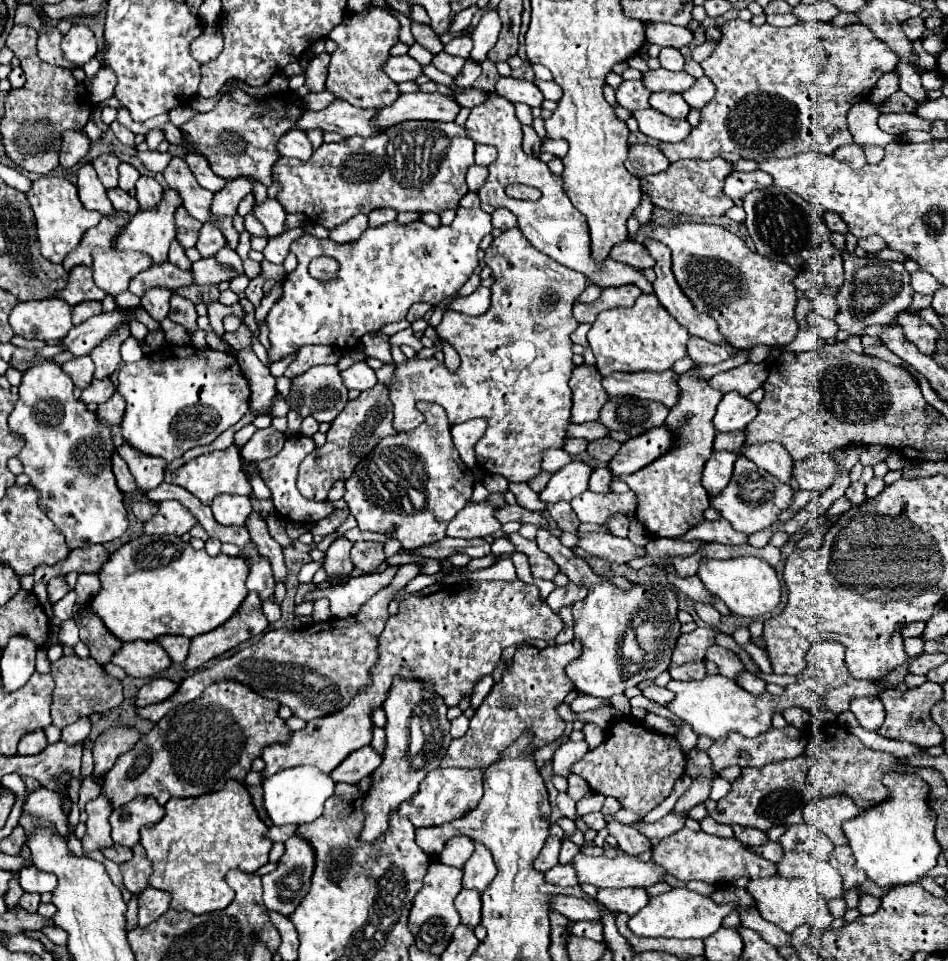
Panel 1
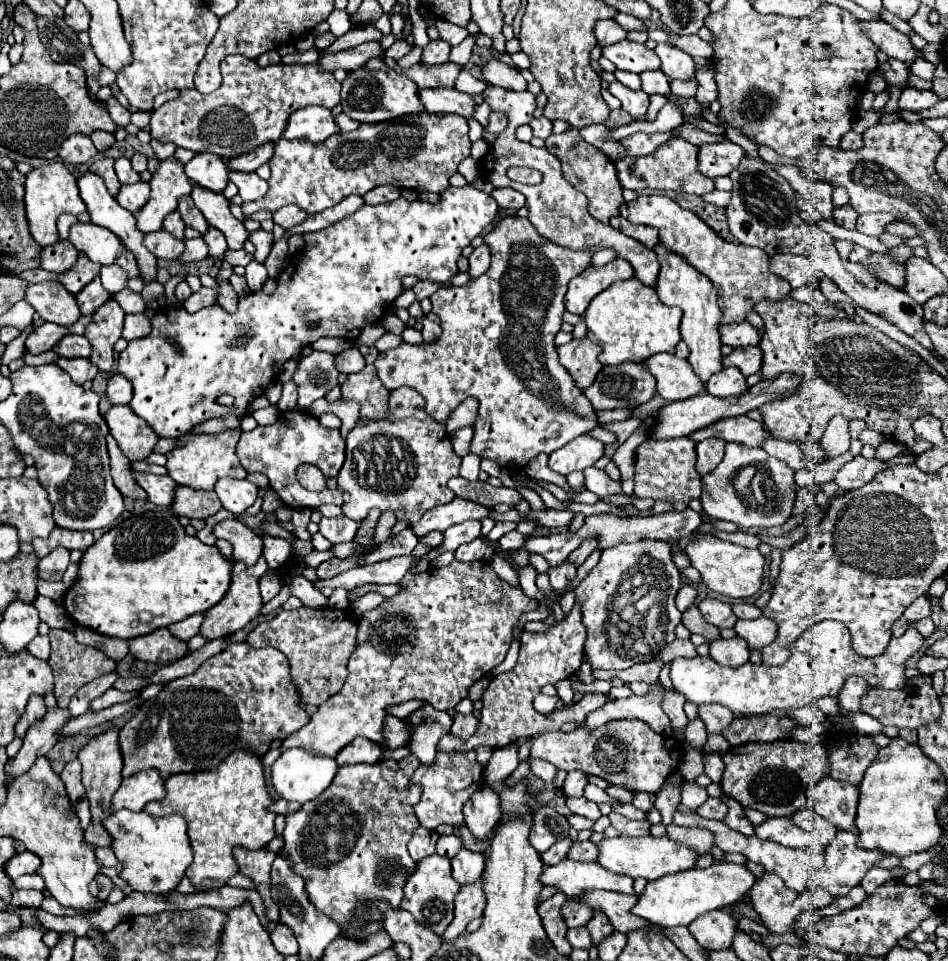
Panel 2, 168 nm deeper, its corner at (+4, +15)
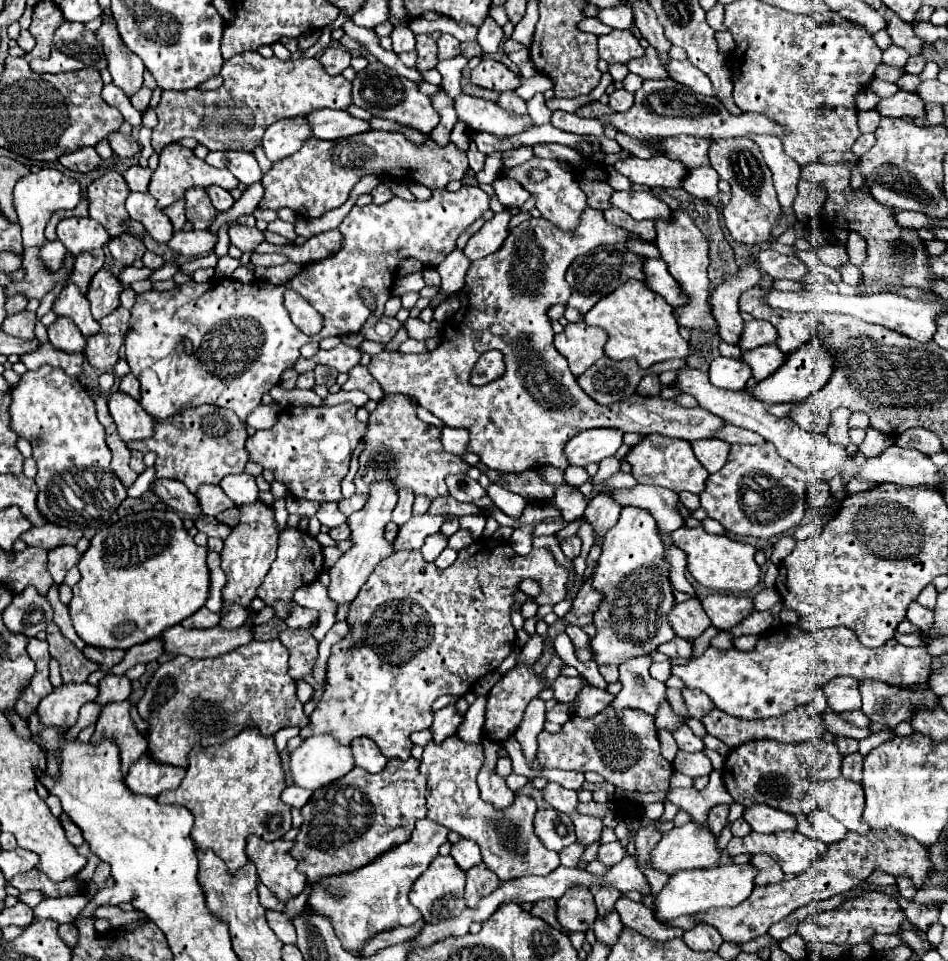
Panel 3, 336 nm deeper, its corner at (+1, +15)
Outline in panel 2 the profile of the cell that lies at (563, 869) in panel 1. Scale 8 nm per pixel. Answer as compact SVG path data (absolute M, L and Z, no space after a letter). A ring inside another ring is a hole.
M576 841L570 847L568 859L574 859L574 861L598 861L598 847L592 841L582 841L582 843Z

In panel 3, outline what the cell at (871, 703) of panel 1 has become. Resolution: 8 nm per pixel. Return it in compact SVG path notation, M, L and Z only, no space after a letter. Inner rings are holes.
M835 677L823 687L829 709L833 713L847 713L861 709L859 681L853 677Z

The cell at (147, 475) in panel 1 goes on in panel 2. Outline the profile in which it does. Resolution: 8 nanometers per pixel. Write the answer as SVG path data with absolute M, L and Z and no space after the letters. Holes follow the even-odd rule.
M112 405L104 419L118 447L130 461L142 461L152 453L158 435L128 405Z

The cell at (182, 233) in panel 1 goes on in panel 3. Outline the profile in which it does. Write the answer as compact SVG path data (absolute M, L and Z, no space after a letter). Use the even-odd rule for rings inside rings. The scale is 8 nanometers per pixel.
M193 187L185 193L185 215L195 229L209 229L215 219L215 209L209 201L209 195L201 187Z

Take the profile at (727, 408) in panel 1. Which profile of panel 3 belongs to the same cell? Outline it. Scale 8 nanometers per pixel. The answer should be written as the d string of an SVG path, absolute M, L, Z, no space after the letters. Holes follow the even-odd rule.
M717 357L709 365L709 377L715 387L741 391L751 377L751 369L741 359L729 359L729 357Z

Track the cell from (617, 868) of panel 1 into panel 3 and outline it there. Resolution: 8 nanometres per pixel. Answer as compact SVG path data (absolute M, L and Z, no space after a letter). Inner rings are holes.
M695 823L673 827L649 853L649 867L659 873L675 873L681 869L703 869L719 863L715 837Z

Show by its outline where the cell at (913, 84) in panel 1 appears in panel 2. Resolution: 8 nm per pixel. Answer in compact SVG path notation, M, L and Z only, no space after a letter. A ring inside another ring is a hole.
M862 21L862 31L888 55L896 57L904 63L912 63L916 59L916 51L910 43L910 39L902 33L898 33L892 25L886 21Z

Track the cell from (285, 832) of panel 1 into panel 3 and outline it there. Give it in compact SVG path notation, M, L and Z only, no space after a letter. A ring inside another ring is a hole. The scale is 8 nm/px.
M295 785L287 787L287 789L281 793L281 801L283 801L283 803L289 803L291 807L297 807L297 809L301 809L301 807L309 801L309 797L311 797L311 791L301 789L301 787L295 787Z

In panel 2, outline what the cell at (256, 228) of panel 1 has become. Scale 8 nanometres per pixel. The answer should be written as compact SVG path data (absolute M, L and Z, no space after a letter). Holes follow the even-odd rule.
M424 113L400 121L364 123L360 129L338 133L324 143L280 139L270 159L272 177L268 179L268 193L260 201L242 203L242 211L250 215L260 209L276 211L282 205L294 203L312 215L338 205L348 195L364 195L378 185L396 185L400 189L416 189L418 193L440 193L450 187L448 179L468 155L468 121L458 115Z

